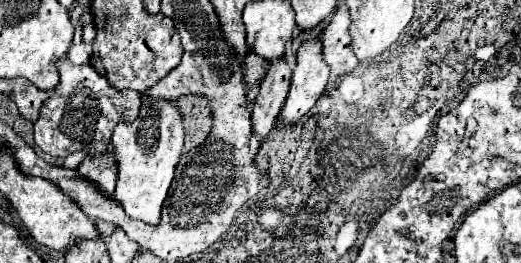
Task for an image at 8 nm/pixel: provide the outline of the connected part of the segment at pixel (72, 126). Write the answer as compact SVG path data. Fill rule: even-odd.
M67 59L59 61L61 81L53 89L41 107L41 115L35 123L35 143L49 155L65 159L69 153L85 151L91 157L101 157L111 149L111 133L117 123L133 123L139 115L139 93L117 91L103 79L89 63L71 65Z

